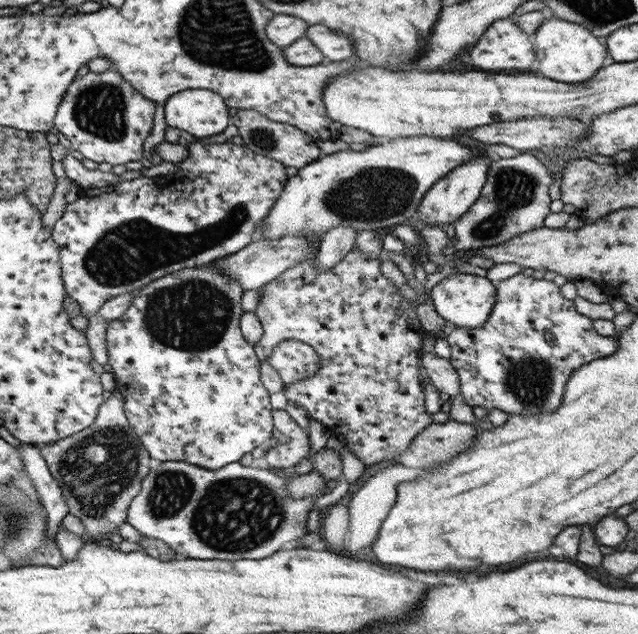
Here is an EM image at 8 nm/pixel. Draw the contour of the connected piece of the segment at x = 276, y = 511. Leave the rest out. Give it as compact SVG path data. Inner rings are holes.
M162 461L143 478L139 494L128 506L128 524L141 536L162 540L174 552L193 559L268 558L286 542L306 534L308 512L314 506L314 497L293 499L287 493L287 482L296 472L278 474L282 469L253 468L240 462L208 470L186 461Z

